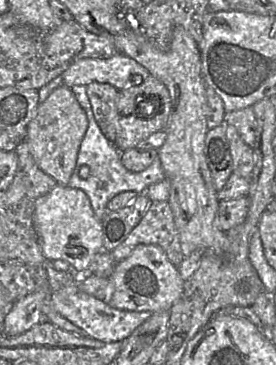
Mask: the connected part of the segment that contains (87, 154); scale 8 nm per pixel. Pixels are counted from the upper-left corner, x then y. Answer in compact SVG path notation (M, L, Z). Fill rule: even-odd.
M86 86L71 87L73 94L88 117L88 128L81 142L77 166L67 186L83 190L90 199L91 206L97 218L101 219L106 213L108 202L117 194L125 191L133 191L145 194L150 185L163 181L166 176L162 164L157 157L152 164L141 172L131 172L121 162L122 152L115 144L111 143L101 132L91 111L91 105L86 94Z

